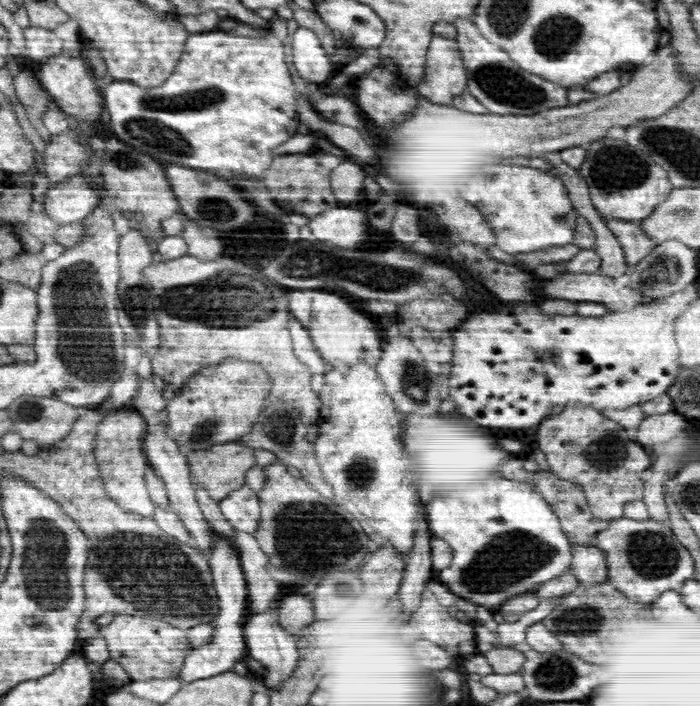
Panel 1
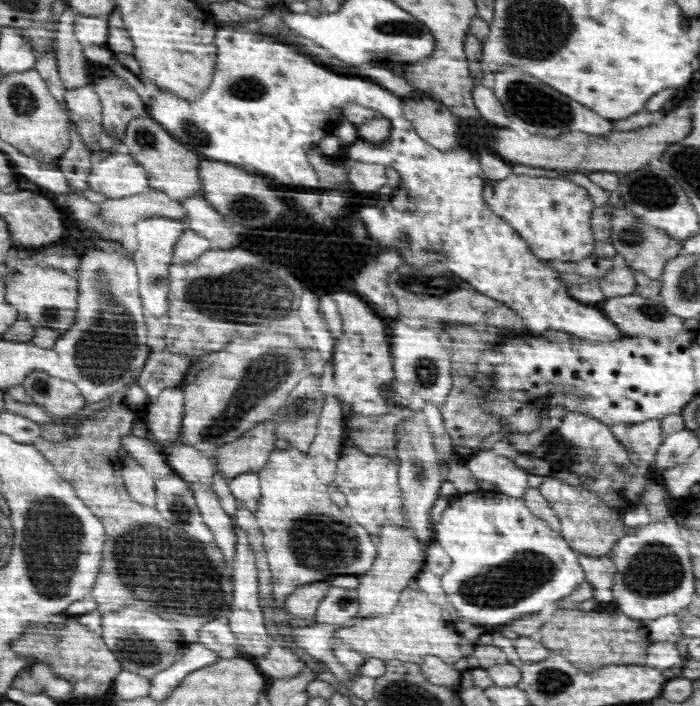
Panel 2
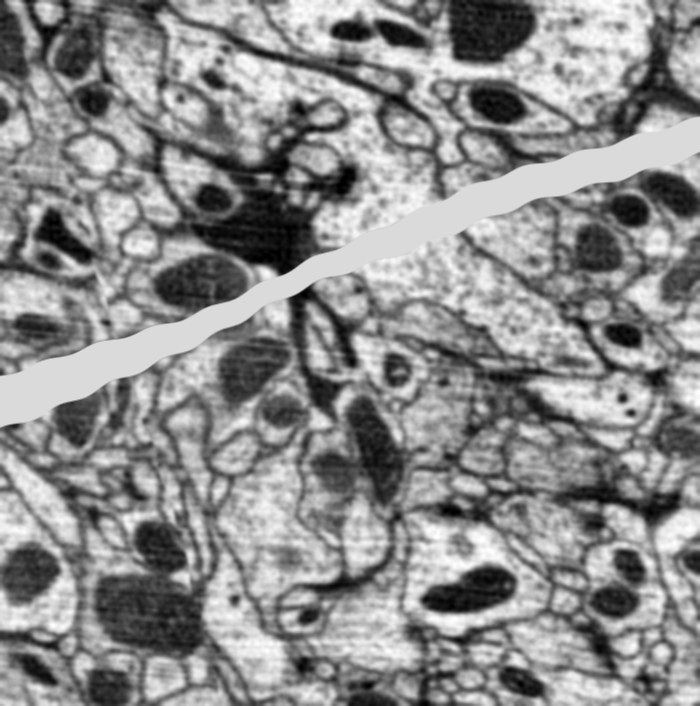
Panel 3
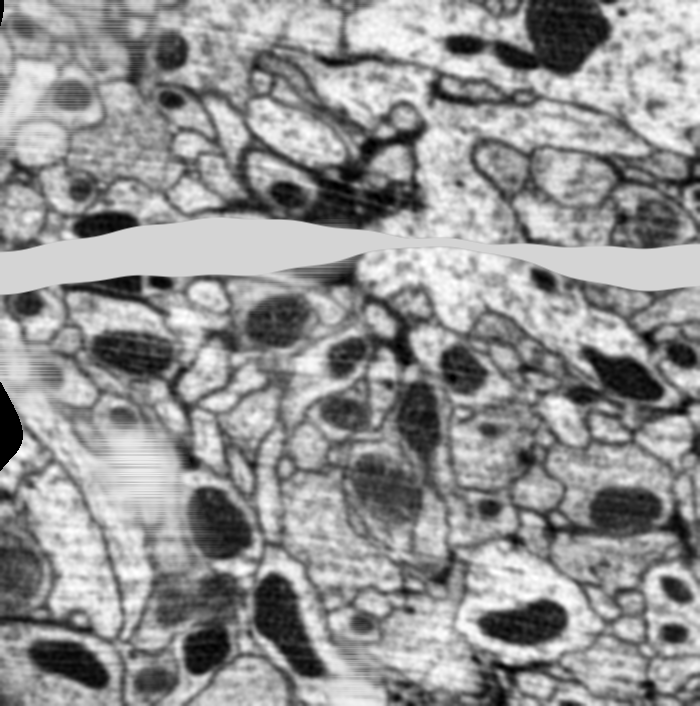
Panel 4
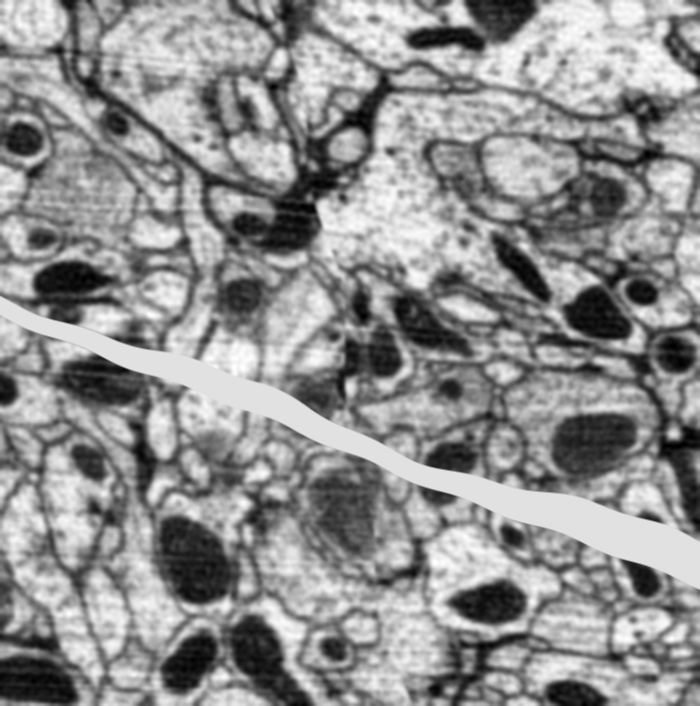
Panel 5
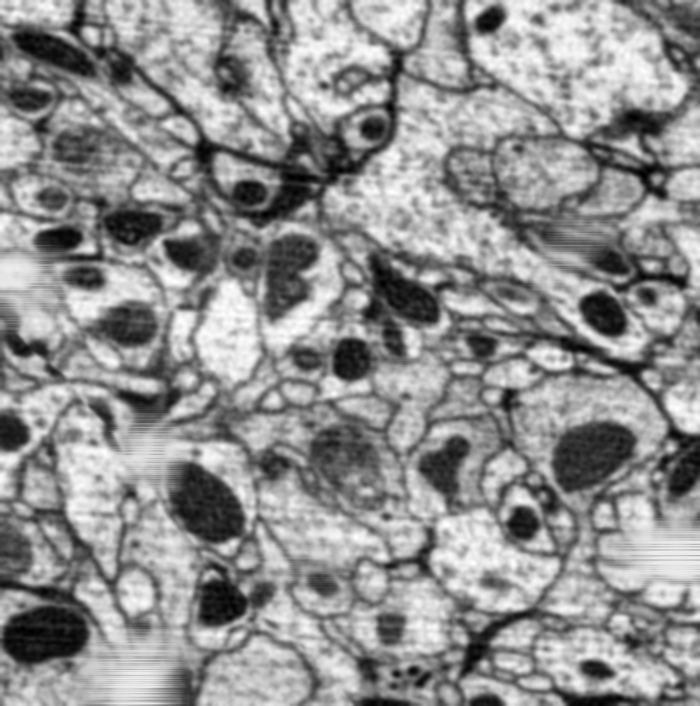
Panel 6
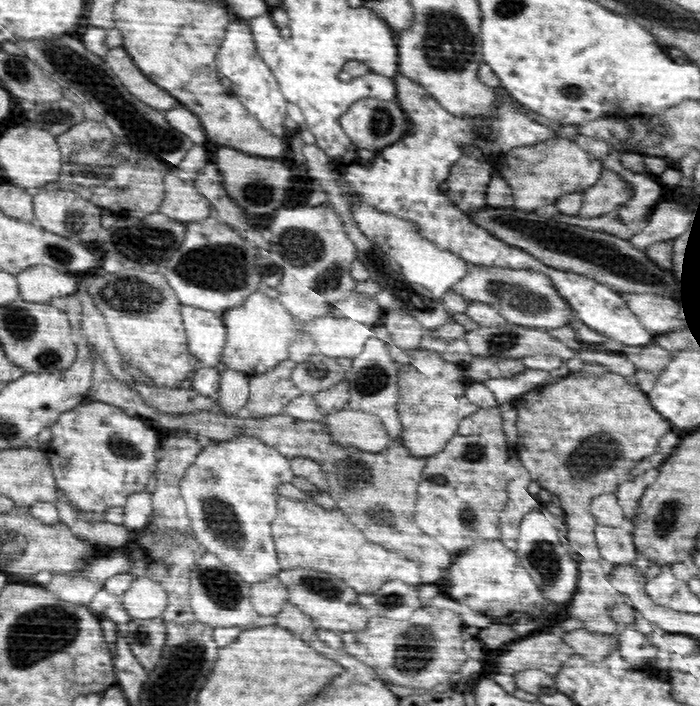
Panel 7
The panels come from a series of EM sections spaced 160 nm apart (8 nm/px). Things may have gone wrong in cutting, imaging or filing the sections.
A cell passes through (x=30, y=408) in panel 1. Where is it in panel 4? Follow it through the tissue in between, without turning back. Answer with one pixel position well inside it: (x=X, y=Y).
(x=59, y=375)

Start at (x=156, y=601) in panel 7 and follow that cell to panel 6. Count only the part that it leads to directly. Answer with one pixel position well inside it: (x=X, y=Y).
(x=137, y=592)

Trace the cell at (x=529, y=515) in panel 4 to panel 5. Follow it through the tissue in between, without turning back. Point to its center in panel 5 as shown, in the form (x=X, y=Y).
(x=504, y=525)

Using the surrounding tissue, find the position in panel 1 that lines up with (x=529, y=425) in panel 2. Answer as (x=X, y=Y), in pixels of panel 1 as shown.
(x=517, y=409)

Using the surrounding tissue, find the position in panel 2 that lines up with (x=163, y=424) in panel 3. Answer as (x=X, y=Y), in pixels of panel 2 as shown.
(x=194, y=402)

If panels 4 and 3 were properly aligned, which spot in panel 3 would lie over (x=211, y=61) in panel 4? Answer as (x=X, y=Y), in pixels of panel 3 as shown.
(x=128, y=48)

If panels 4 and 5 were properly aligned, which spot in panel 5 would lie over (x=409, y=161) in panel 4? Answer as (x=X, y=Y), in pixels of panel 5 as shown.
(x=354, y=149)

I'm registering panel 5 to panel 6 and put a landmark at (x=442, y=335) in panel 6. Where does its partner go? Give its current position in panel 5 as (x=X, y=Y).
(x=437, y=339)

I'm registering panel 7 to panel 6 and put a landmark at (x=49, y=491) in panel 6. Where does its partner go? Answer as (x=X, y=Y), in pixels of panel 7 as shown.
(x=48, y=488)

